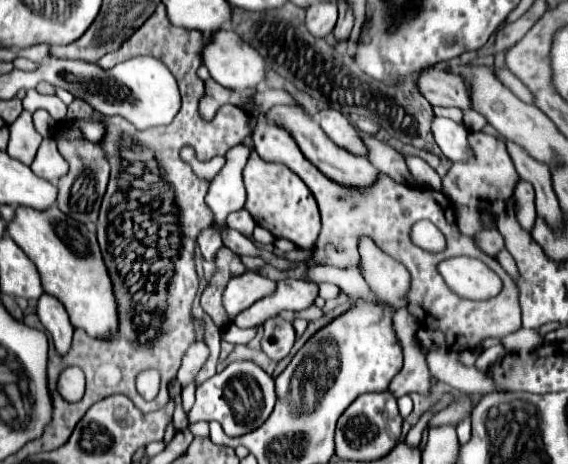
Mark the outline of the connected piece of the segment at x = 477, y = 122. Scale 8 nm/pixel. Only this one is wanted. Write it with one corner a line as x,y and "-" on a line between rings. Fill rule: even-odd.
464,110
464,126
470,130
470,132
478,132
486,126
486,118
482,114
478,114
476,110

